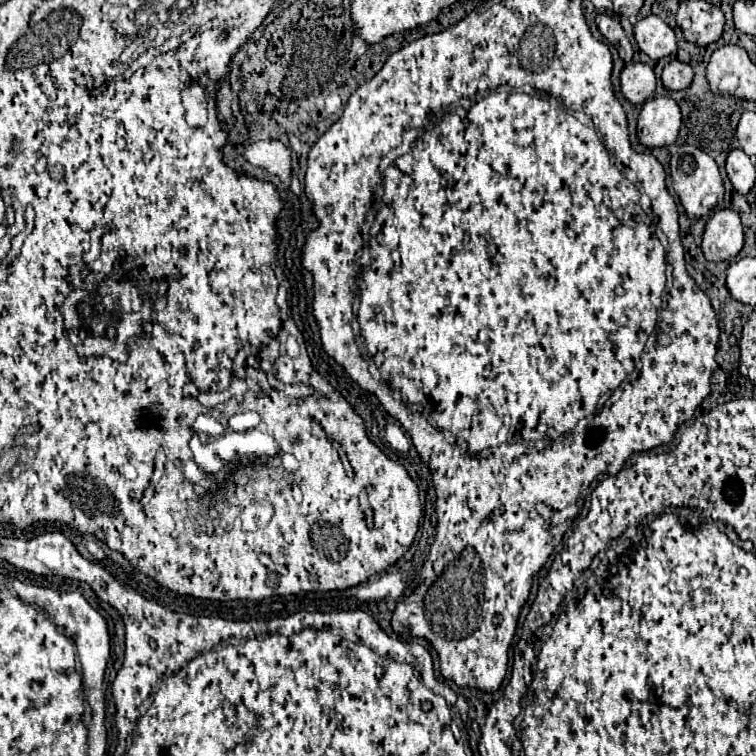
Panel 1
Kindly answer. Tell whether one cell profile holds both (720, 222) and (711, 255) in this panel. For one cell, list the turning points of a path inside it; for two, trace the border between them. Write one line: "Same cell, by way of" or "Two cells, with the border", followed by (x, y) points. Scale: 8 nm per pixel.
Same cell, by way of (713, 239)

